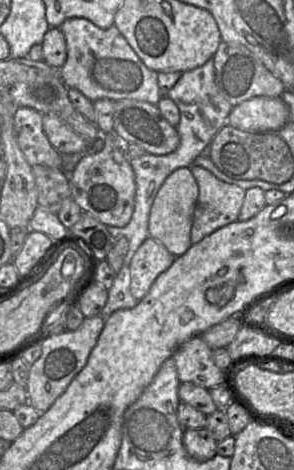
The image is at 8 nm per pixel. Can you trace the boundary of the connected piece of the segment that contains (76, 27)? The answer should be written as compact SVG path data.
M70 18L65 20L59 29L65 37L67 58L58 75L67 88L80 91L92 102L98 99L112 101L132 99L158 104L162 98L157 81L158 73L146 67L115 25L101 29L85 18Z

